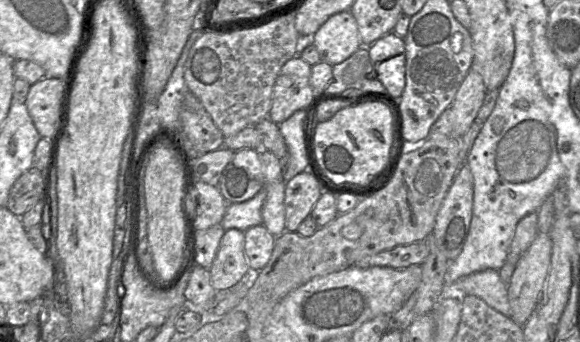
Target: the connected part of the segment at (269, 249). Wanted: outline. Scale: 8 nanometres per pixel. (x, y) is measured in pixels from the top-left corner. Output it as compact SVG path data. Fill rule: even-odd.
M263 224L253 226L244 233L244 252L250 269L260 272L271 258L276 237Z

